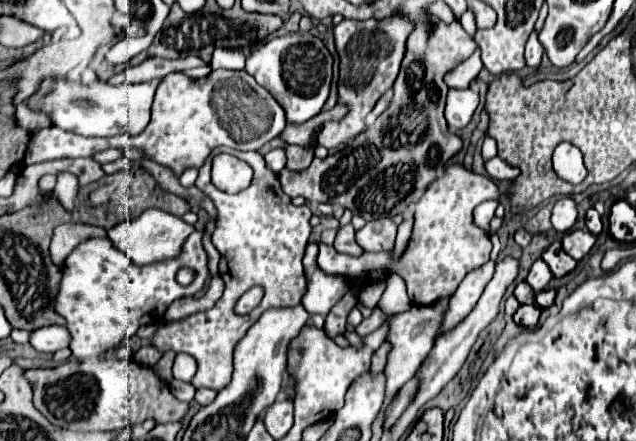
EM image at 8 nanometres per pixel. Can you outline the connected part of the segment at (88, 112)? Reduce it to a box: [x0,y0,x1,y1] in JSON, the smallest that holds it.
[29,80,159,136]

